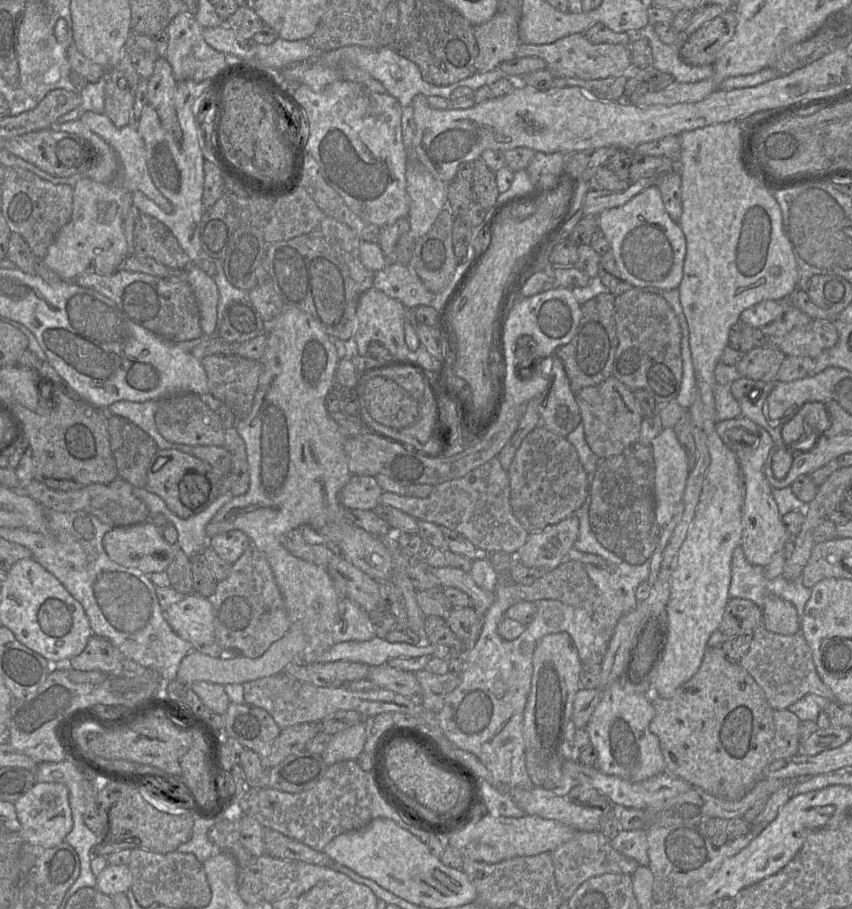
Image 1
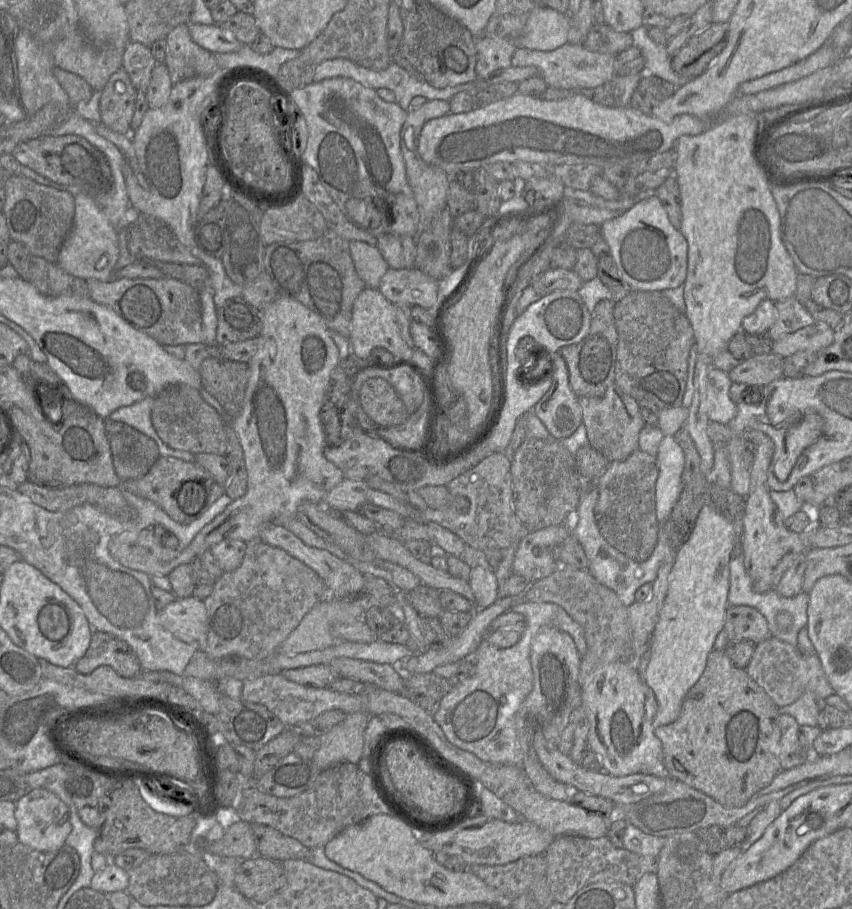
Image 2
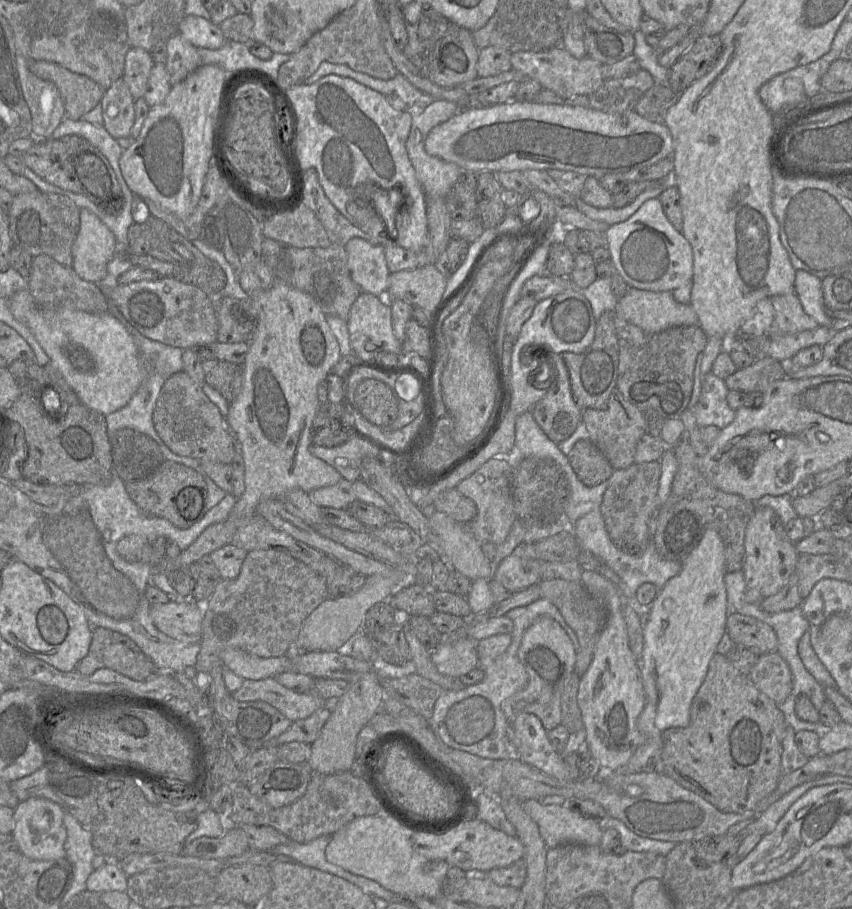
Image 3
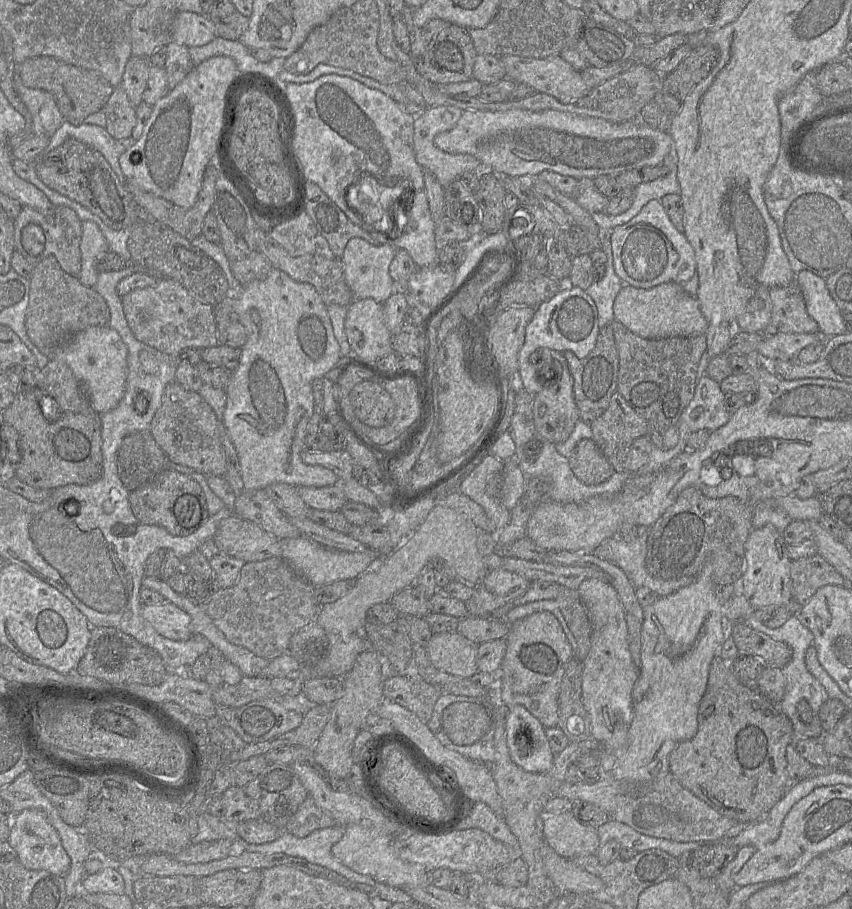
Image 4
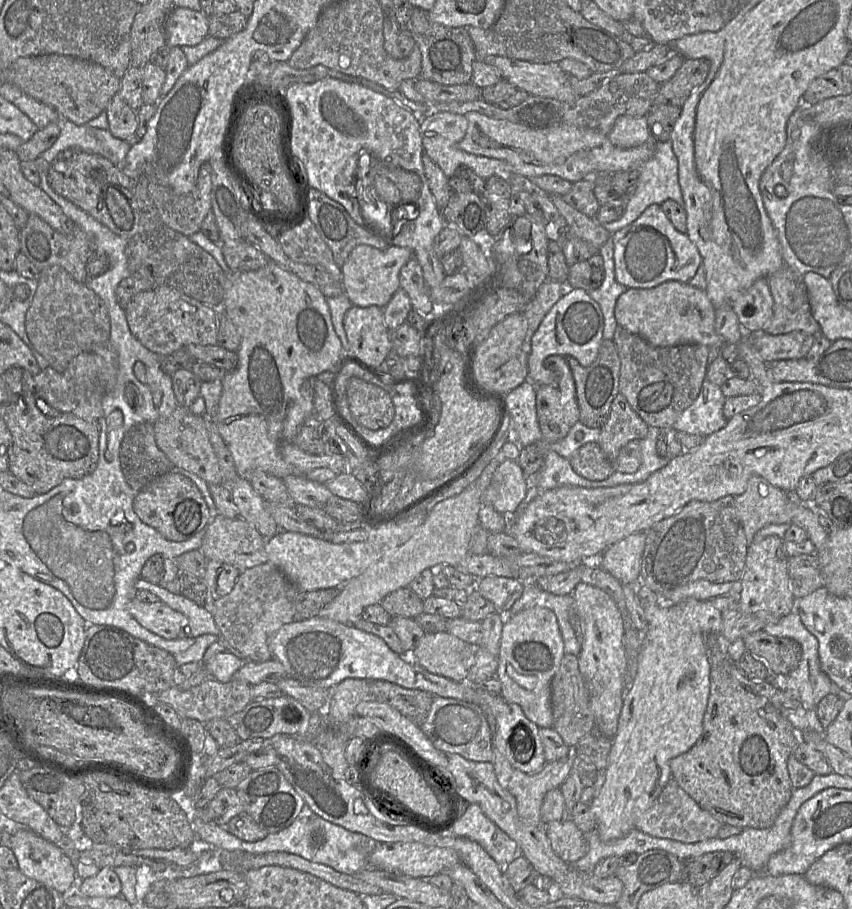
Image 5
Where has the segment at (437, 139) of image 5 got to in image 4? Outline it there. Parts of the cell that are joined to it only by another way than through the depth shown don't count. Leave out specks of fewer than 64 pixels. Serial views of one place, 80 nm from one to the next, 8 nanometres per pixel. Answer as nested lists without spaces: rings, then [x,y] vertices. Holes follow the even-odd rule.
[[[454,106],[426,107],[420,117],[414,121],[413,148],[417,163],[426,172],[431,173],[437,181],[447,187],[465,172],[481,173],[482,164],[469,154],[451,154],[437,148],[434,138],[437,134],[453,129],[461,118],[463,111]]]

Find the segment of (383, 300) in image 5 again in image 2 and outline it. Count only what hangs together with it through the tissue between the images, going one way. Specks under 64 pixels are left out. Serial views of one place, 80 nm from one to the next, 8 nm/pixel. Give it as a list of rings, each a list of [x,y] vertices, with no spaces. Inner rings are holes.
[[[358,240],[350,241],[349,249],[359,278],[366,287],[378,289],[381,278],[389,269],[379,249]]]

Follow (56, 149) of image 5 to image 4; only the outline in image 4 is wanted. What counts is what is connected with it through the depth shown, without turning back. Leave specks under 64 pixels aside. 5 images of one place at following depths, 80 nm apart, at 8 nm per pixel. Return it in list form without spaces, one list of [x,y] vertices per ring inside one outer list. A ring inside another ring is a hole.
[[[103,109],[89,115],[83,123],[73,125],[63,120],[54,134],[50,137],[49,143],[43,154],[47,154],[54,148],[61,145],[66,139],[75,138],[99,151],[108,161],[111,168],[118,176],[120,182],[127,187],[119,157],[126,150],[120,141],[114,139],[106,130],[106,116]]]

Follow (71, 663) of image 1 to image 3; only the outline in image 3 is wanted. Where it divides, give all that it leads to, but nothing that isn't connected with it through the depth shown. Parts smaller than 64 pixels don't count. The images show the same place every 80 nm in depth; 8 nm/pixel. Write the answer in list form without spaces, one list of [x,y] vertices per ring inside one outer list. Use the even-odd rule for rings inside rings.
[[[93,627],[88,653],[75,670],[91,675],[101,668],[112,669],[136,681],[146,680],[158,672],[129,637],[107,628]]]

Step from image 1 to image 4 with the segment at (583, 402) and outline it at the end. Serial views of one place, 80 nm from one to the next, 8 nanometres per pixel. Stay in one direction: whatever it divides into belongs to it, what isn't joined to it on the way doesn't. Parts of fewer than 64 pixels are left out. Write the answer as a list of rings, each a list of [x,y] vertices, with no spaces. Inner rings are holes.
[[[616,391],[608,408],[590,423],[592,440],[615,472],[625,472],[624,463],[635,439],[648,433],[647,421]]]

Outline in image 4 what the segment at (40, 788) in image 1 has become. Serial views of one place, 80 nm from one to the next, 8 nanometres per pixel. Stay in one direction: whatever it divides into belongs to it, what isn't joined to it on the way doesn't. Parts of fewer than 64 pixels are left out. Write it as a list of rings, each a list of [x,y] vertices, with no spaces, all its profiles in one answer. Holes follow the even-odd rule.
[[[24,810],[12,817],[8,842],[16,851],[17,859],[29,870],[45,870],[57,876],[66,876],[70,858],[64,850],[58,832],[41,810]]]

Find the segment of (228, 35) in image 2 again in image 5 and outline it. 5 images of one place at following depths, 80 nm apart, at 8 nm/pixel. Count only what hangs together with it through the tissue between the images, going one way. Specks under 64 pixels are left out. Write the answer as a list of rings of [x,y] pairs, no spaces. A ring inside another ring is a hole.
[[[174,7],[164,22],[169,46],[195,46],[209,35],[209,18],[202,12]]]

